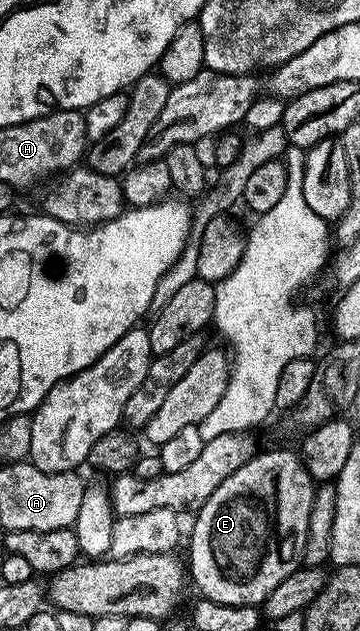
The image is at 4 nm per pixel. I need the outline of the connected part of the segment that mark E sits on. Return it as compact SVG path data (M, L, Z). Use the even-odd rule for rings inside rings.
M275 448L272 452L262 452L252 456L249 462L245 462L245 466L241 466L241 470L233 470L233 474L229 474L229 478L225 478L225 482L221 482L221 486L217 486L217 490L213 490L213 494L204 502L202 508L198 509L197 515L194 517L196 520L195 525L191 528L189 576L193 584L199 587L198 595L204 600L221 602L238 608L262 605L263 601L267 599L267 595L273 590L277 590L277 586L281 586L281 582L285 582L285 578L293 575L303 564L303 551L309 530L309 512L313 510L316 481L312 480L309 470L303 464L303 457L298 451L290 452L287 448Z

